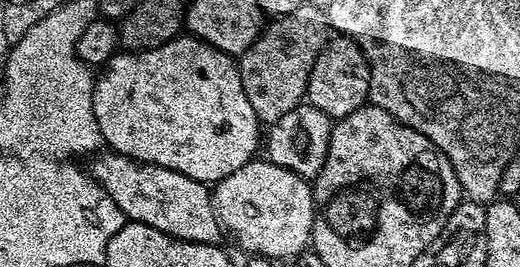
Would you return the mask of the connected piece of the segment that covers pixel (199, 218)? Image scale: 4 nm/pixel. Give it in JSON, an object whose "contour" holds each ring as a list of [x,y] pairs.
{"contour":[[[115,152],[101,153],[91,162],[92,177],[118,204],[127,221],[142,222],[158,232],[181,238],[183,242],[216,244],[221,241],[222,225],[212,202],[213,191],[204,187],[207,185],[201,179],[170,168],[141,164]]]}

